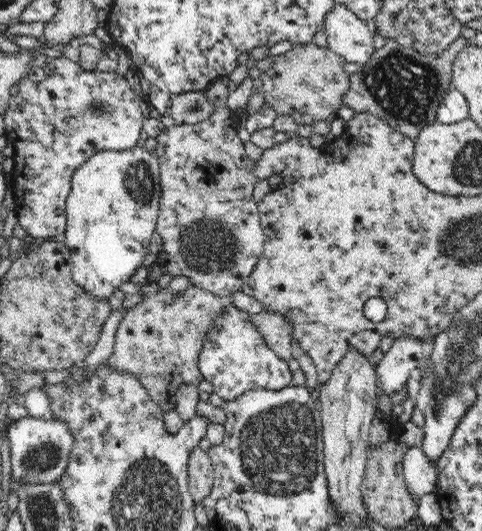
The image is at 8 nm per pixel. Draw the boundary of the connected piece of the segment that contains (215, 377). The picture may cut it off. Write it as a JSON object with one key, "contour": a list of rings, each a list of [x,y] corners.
{"contour":[[[224,303],[221,316],[215,320],[215,326],[205,334],[203,350],[199,354],[199,371],[204,380],[211,382],[214,392],[219,394],[226,402],[241,396],[245,391],[254,388],[279,390],[291,385],[292,373],[289,371],[287,361],[281,360],[274,350],[271,350],[263,340],[255,324],[250,321],[248,312],[235,308],[232,303]]]}

